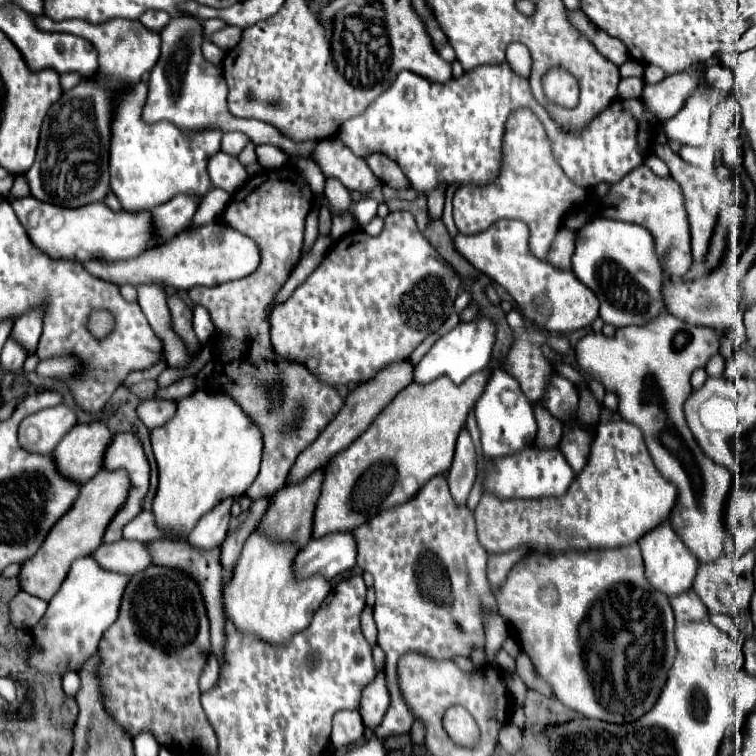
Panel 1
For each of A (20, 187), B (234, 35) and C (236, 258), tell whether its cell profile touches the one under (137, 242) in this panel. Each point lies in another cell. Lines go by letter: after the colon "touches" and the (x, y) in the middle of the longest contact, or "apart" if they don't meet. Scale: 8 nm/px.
A: touches (19, 197)
B: apart
C: touches (119, 260)

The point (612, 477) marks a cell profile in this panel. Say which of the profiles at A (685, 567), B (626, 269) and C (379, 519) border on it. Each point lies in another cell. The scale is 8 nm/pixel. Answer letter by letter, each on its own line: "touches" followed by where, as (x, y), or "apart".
A: touches (651, 530)
B: apart
C: touches (477, 535)

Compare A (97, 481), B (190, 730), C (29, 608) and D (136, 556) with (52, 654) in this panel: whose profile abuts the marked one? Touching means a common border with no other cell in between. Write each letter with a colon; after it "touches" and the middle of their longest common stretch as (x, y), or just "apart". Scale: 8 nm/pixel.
A: touches (66, 576)
B: touches (117, 615)
C: touches (42, 616)
D: touches (108, 567)

